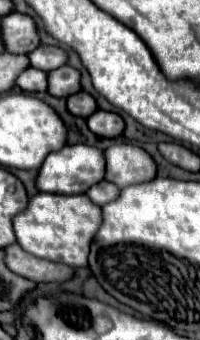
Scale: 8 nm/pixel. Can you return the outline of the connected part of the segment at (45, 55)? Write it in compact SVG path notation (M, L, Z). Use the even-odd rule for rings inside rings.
M42 45L42 47L34 49L32 53L28 53L28 61L30 61L30 67L48 73L48 71L58 69L66 63L66 53L60 47Z

